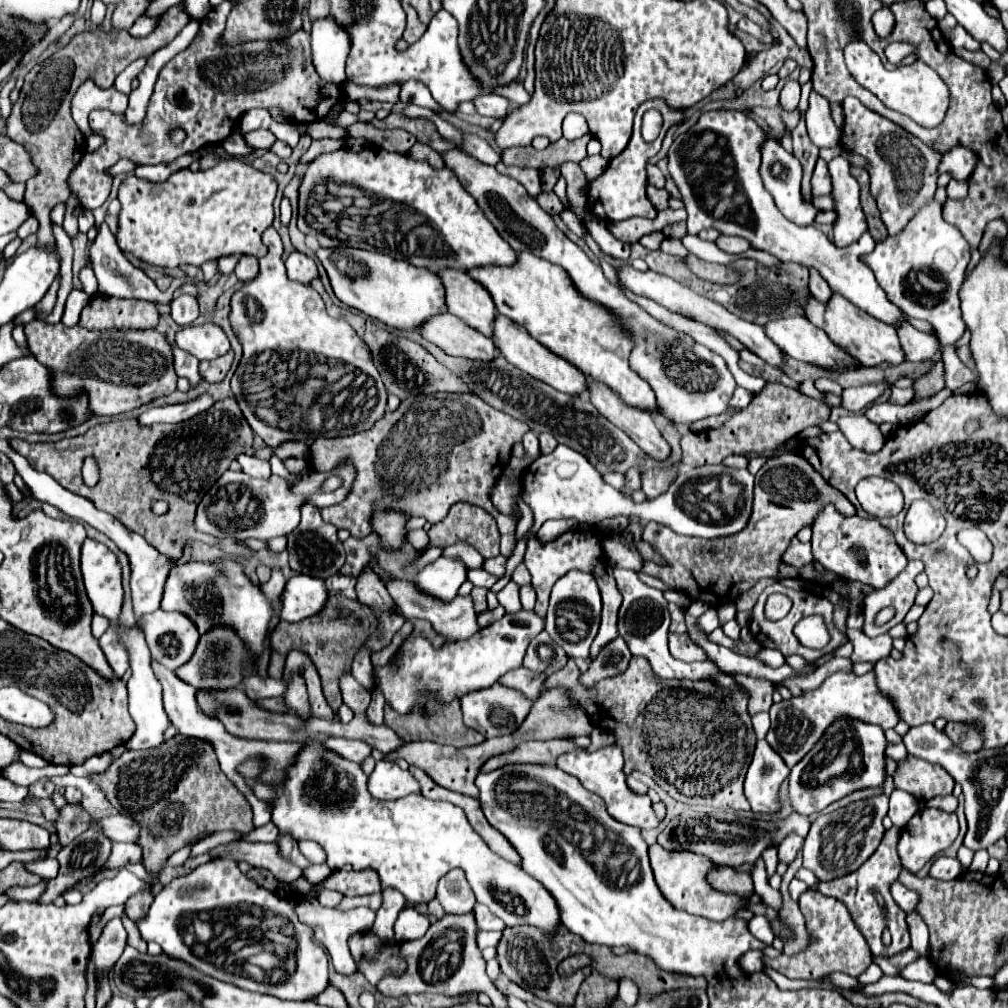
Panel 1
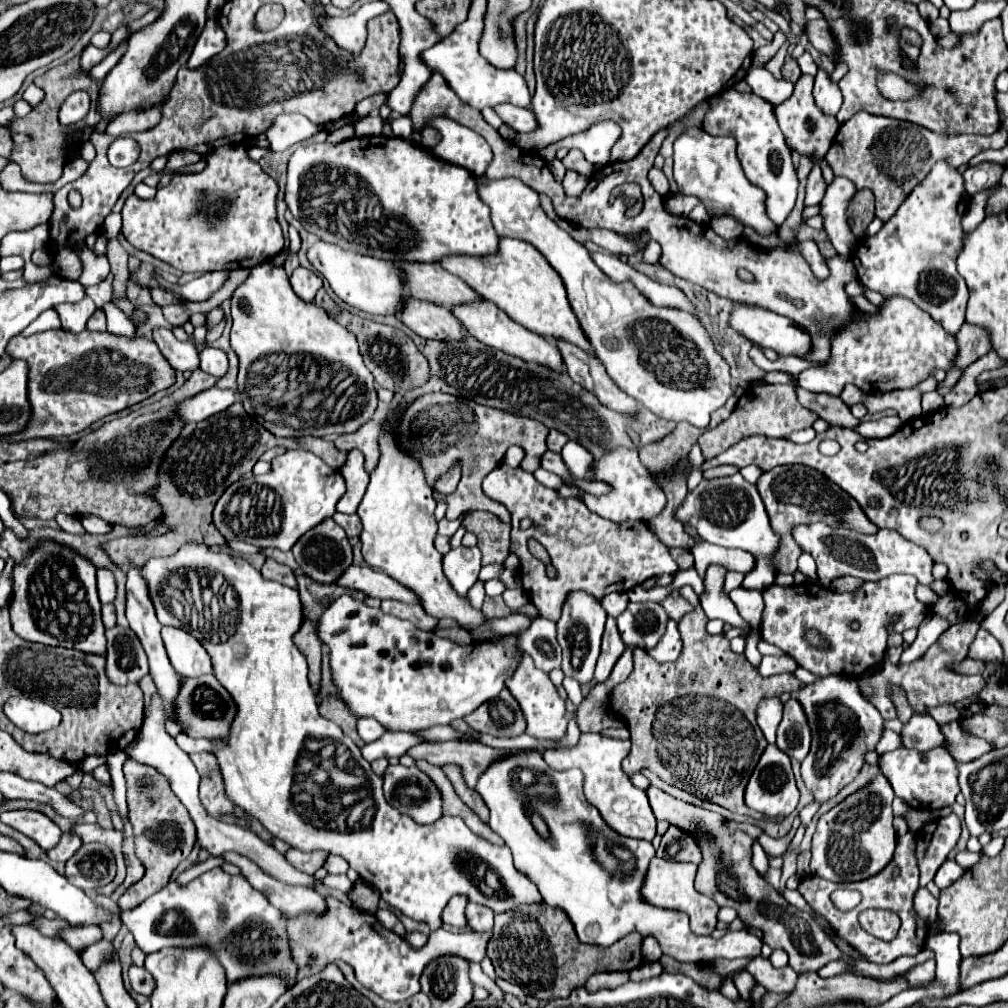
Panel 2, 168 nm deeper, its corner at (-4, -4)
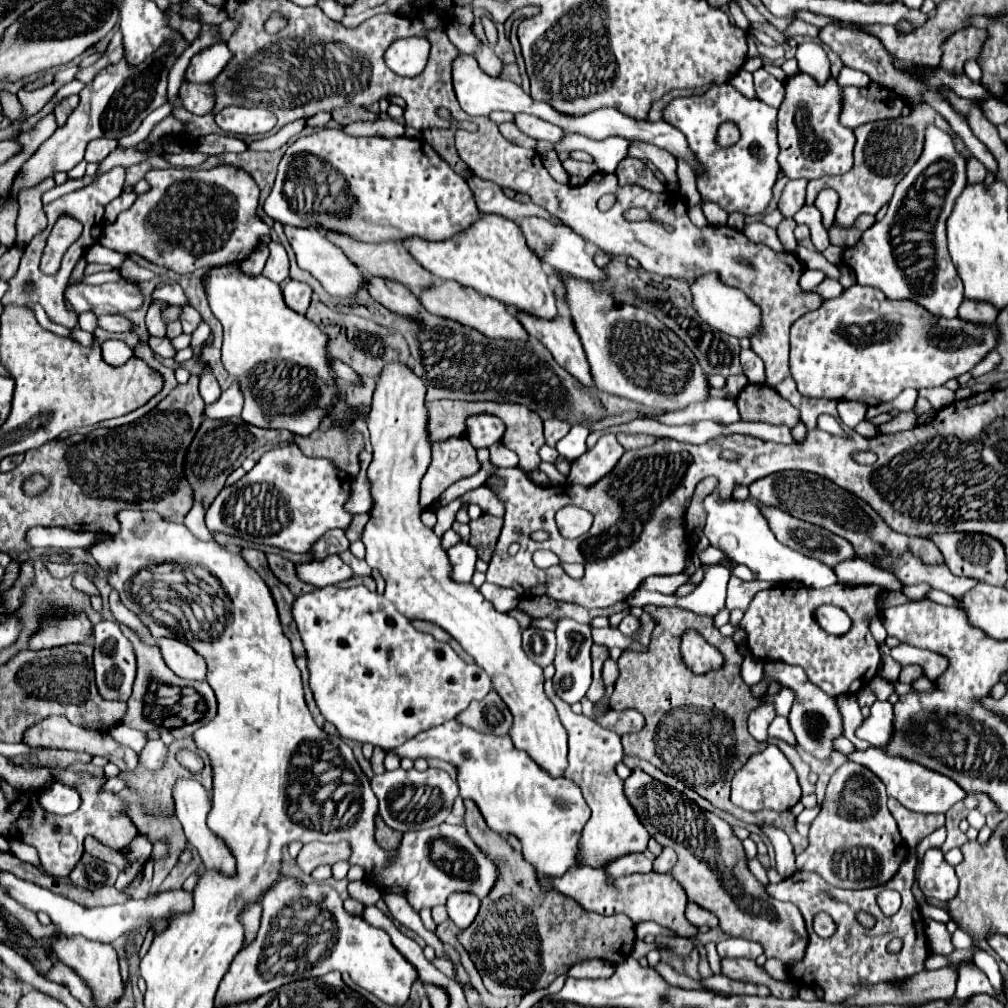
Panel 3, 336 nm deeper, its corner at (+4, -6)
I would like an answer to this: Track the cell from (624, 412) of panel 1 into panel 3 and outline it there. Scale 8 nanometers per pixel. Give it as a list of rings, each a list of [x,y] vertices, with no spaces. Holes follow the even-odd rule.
[[[520,315],[518,319],[528,331],[528,335],[536,337],[552,353],[560,367],[564,367],[584,387],[596,387],[588,367],[588,359],[584,355],[584,349],[580,347],[580,339],[576,339],[576,331],[572,331],[572,323],[568,323],[568,317],[544,321],[532,319],[530,315]]]

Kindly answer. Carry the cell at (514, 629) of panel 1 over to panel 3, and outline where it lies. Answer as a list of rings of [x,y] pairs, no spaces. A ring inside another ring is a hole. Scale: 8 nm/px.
[[[328,585],[328,587],[316,589],[316,591],[308,593],[308,595],[302,595],[294,603],[294,619],[296,619],[298,631],[300,631],[304,647],[306,647],[308,671],[310,671],[310,689],[314,693],[314,701],[316,701],[318,709],[322,711],[322,715],[326,717],[326,721],[334,723],[336,729],[340,731],[340,735],[346,737],[346,739],[360,741],[360,743],[372,743],[372,745],[382,747],[382,749],[392,749],[392,747],[398,747],[400,743],[404,743],[406,739],[412,739],[420,731],[426,731],[430,727],[436,727],[436,725],[442,725],[442,723],[454,719],[460,711],[464,711],[470,705],[470,701],[474,701],[474,699],[480,701],[490,691],[490,679],[488,679],[486,673],[482,673],[482,669],[476,663],[462,661],[448,643],[436,641],[430,633],[416,631],[410,625],[410,619],[400,615],[396,611],[396,607],[388,599],[384,599],[382,595],[378,595],[374,591],[368,591],[364,585],[352,587],[352,589],[338,589],[334,585]]]

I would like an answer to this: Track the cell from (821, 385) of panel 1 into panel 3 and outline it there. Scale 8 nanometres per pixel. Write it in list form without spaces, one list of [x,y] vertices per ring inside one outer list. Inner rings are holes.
[[[852,285],[852,287],[844,289],[844,293],[840,297],[824,301],[820,309],[816,309],[812,313],[806,313],[800,319],[796,319],[794,325],[790,327],[790,345],[792,345],[790,371],[792,371],[792,377],[794,377],[796,385],[798,385],[798,391],[802,395],[806,395],[806,397],[828,397],[828,399],[838,399],[838,401],[840,399],[848,399],[848,401],[858,401],[858,403],[864,403],[864,405],[878,405],[882,401],[894,399],[906,387],[914,387],[914,389],[938,387],[938,385],[944,385],[948,379],[970,371],[988,351],[994,349],[994,345],[996,345],[996,327],[976,327],[972,323],[960,323],[958,317],[956,319],[940,319],[940,317],[930,315],[928,311],[924,311],[924,307],[920,307],[920,305],[916,305],[912,301],[892,301],[878,289]]]

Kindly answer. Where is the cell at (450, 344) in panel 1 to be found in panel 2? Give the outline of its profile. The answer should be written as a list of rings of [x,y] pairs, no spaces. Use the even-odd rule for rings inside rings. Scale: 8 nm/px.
[[[408,297],[398,317],[406,327],[410,327],[414,333],[426,339],[438,339],[438,341],[452,343],[452,341],[460,341],[466,337],[460,321],[452,317],[450,309],[432,305],[428,301]]]

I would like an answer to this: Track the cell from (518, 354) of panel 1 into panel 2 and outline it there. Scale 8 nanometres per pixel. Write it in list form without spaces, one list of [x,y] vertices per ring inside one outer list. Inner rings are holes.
[[[478,299],[478,301],[464,303],[464,305],[454,305],[452,315],[464,325],[464,329],[472,337],[476,337],[478,341],[482,341],[484,345],[494,347],[494,349],[500,349],[500,351],[510,353],[510,355],[516,355],[516,357],[520,357],[524,361],[536,361],[536,363],[546,365],[546,367],[550,367],[554,371],[560,371],[562,355],[560,355],[554,339],[552,337],[540,337],[538,333],[532,333],[532,331],[524,329],[520,323],[512,321],[502,309],[498,309],[490,301]]]

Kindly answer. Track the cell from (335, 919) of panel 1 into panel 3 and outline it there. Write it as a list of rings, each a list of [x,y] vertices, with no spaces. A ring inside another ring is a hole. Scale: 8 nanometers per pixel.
[[[182,779],[174,787],[174,801],[176,801],[176,817],[182,823],[190,845],[194,845],[198,849],[198,853],[202,857],[202,865],[208,869],[216,869],[222,875],[236,875],[236,859],[232,855],[232,851],[228,849],[228,845],[224,847],[224,839],[214,835],[214,831],[210,831],[210,827],[206,825],[206,817],[210,811],[210,795],[206,793],[206,789],[198,781]]]

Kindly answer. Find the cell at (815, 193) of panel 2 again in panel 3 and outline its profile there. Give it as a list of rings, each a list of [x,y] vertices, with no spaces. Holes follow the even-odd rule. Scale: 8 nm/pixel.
[[[792,179],[784,191],[782,191],[782,199],[778,203],[778,209],[786,215],[792,217],[804,203],[806,203],[806,179]]]

